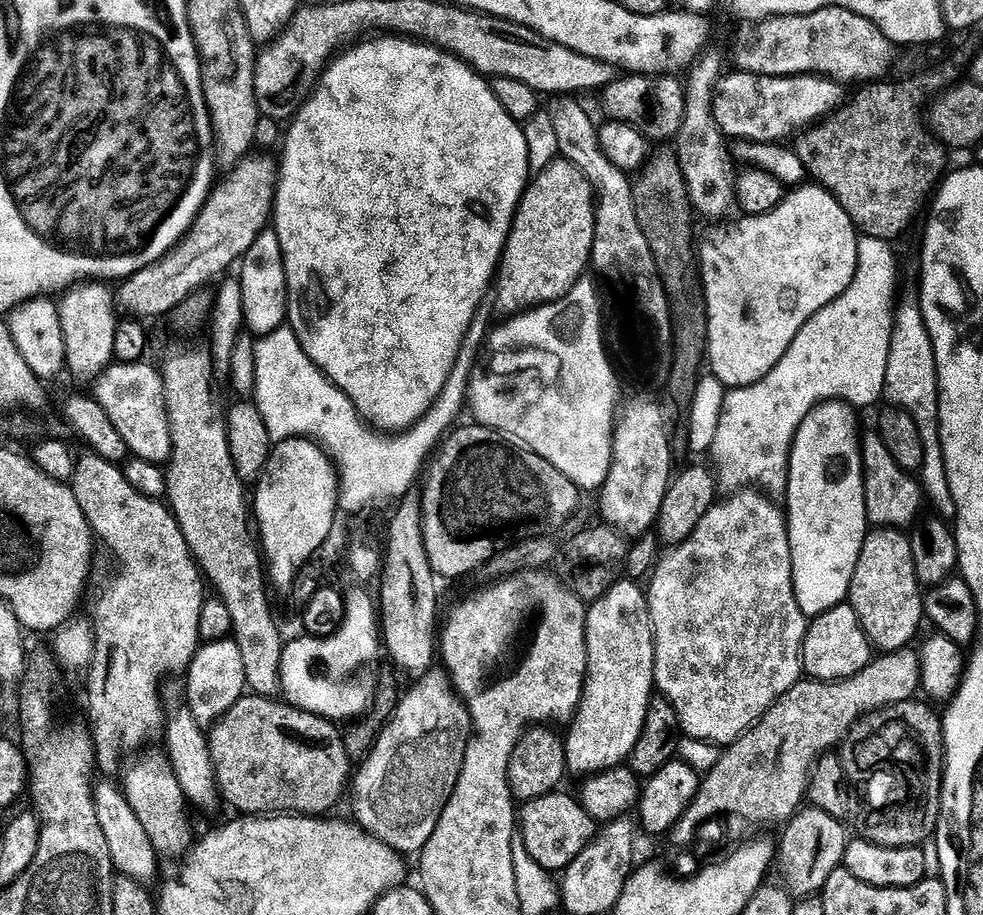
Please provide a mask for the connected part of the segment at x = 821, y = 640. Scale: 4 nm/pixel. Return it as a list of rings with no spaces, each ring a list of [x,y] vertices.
[[[851,603],[839,604],[831,608],[829,612],[823,612],[821,616],[811,621],[808,636],[804,639],[804,671],[814,680],[849,680],[854,674],[866,670],[866,666],[874,659],[874,645],[868,638],[855,608]]]

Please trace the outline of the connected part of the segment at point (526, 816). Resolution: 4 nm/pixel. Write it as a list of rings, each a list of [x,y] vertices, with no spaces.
[[[564,790],[534,798],[522,808],[522,848],[524,844],[527,859],[553,874],[567,868],[597,839],[596,828],[597,821],[580,805],[579,799],[575,795],[567,796]]]

